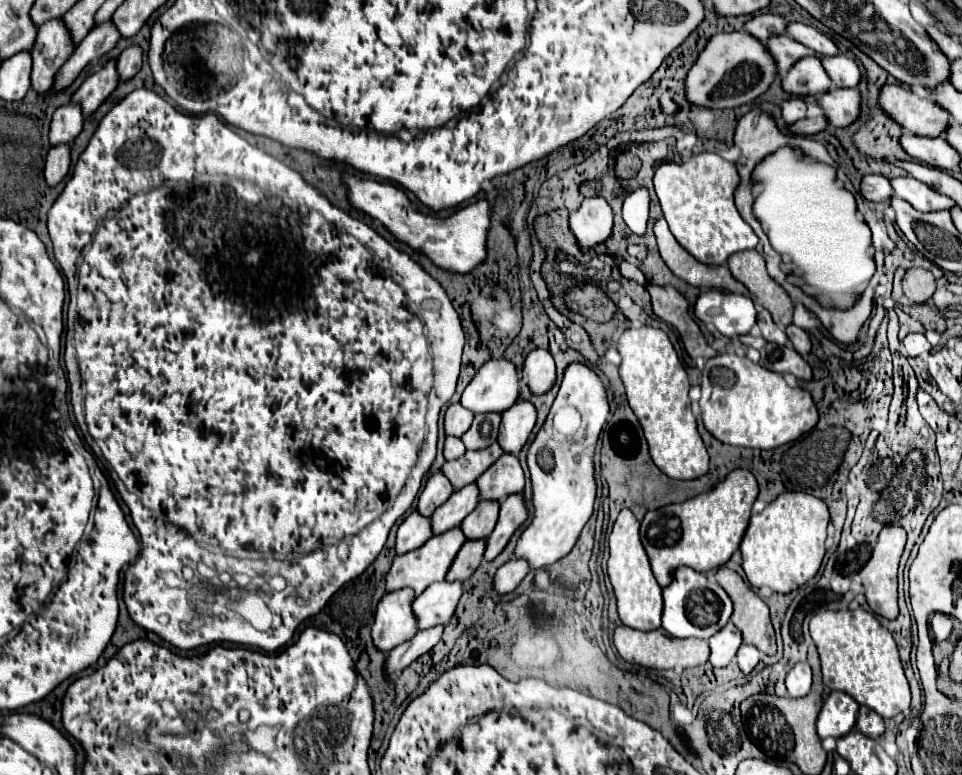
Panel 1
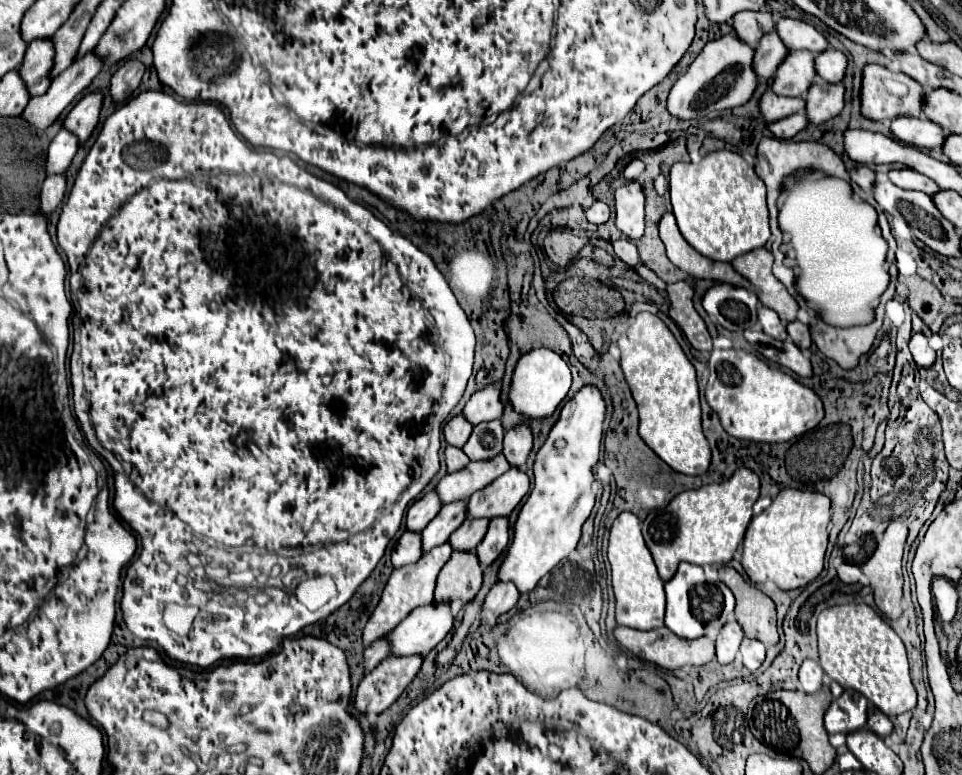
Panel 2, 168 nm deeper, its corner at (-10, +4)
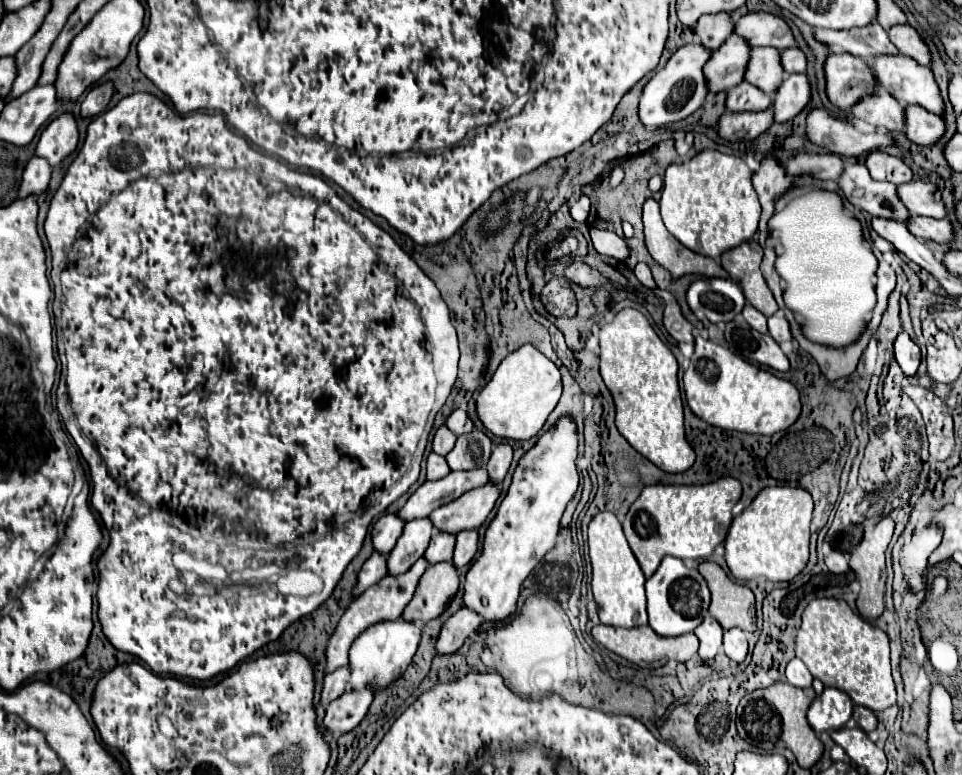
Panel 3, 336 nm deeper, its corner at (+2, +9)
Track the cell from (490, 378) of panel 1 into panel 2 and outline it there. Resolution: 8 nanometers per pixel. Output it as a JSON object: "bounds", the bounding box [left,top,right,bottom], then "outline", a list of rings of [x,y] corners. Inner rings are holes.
{"bounds":[463,384,503,426],"outline":[[[489,384],[483,390],[475,392],[463,408],[463,416],[467,418],[467,422],[477,426],[481,422],[497,420],[503,412],[503,404],[501,404],[499,394],[501,394],[499,388],[495,388],[493,384]]]}

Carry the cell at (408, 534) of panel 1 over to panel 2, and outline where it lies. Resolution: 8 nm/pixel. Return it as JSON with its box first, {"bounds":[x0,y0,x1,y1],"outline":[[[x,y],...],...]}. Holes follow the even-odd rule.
{"bounds":[391,532,421,568],"outline":[[[405,532],[393,552],[391,552],[391,564],[393,568],[399,568],[399,566],[407,566],[407,564],[413,564],[421,558],[421,536],[419,534],[413,534],[413,532]]]}

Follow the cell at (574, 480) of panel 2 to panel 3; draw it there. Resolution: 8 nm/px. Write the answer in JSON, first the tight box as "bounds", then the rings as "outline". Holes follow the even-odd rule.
{"bounds":[463,415,579,621],"outline":[[[561,415],[521,457],[509,493],[487,527],[483,555],[471,565],[463,587],[463,605],[479,611],[485,621],[499,621],[515,611],[521,583],[543,555],[555,547],[561,517],[579,487],[579,471],[575,465],[577,447],[577,425],[571,415]]]}

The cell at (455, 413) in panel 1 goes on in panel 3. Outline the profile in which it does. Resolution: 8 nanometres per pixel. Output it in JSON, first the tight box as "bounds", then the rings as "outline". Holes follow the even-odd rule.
{"bounds":[433,425,457,455],"outline":[[[441,425],[433,435],[433,451],[439,455],[447,455],[453,449],[455,439],[457,435],[447,425]]]}

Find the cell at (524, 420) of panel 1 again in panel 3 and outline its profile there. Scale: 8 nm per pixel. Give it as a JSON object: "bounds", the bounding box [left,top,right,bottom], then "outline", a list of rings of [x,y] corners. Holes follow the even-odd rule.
{"bounds":[487,443,513,483],"outline":[[[497,443],[493,447],[491,459],[487,463],[487,471],[489,471],[489,479],[495,483],[501,483],[509,471],[513,459],[513,447],[509,443]]]}

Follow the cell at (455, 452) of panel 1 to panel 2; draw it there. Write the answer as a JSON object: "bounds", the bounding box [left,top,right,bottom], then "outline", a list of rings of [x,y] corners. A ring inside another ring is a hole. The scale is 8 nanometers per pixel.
{"bounds":[445,446,469,472],"outline":[[[447,446],[445,448],[445,462],[447,462],[447,472],[457,472],[469,464],[469,458],[463,454],[461,448]]]}

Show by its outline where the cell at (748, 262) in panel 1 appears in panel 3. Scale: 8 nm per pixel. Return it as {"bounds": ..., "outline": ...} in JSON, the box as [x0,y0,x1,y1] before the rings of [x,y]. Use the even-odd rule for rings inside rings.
{"bounds":[721,241,779,317],"outline":[[[745,241],[743,245],[725,251],[721,255],[721,265],[731,275],[731,279],[743,289],[745,299],[755,305],[755,309],[759,309],[765,317],[771,317],[777,313],[779,307],[767,281],[761,275],[761,259],[761,245],[757,241]]]}

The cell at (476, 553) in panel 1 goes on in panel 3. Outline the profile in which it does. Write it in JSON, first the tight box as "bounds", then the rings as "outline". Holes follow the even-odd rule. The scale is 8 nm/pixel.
{"bounds":[403,561,461,623],"outline":[[[451,561],[429,565],[417,585],[415,597],[407,605],[407,611],[403,611],[403,619],[425,623],[439,617],[457,595],[459,577],[461,575]]]}

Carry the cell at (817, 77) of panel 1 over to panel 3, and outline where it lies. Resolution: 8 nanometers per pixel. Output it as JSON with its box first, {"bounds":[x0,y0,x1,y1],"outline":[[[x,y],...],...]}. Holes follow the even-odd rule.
{"bounds":[745,47,783,97],"outline":[[[753,47],[745,81],[757,85],[769,97],[775,97],[779,85],[783,83],[781,51],[775,47]]]}

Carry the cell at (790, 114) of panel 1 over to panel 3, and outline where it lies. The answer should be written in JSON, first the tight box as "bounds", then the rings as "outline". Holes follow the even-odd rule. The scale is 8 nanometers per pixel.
{"bounds":[727,81,773,111],"outline":[[[743,81],[743,85],[737,85],[735,89],[727,91],[727,109],[729,111],[765,111],[771,105],[773,105],[773,99],[747,81]]]}

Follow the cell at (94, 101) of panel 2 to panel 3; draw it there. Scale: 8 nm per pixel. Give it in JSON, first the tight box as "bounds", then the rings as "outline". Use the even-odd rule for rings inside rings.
{"bounds":[35,113,79,167],"outline":[[[61,113],[43,129],[35,153],[45,157],[55,167],[75,151],[77,141],[79,141],[79,131],[73,113]]]}

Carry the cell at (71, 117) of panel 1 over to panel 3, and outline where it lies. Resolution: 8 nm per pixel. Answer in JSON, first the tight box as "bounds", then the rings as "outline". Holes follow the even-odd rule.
{"bounds":[19,157,51,197],"outline":[[[31,157],[23,171],[19,197],[27,197],[31,193],[35,195],[43,193],[49,187],[49,179],[51,179],[51,165],[47,165],[47,159]]]}

